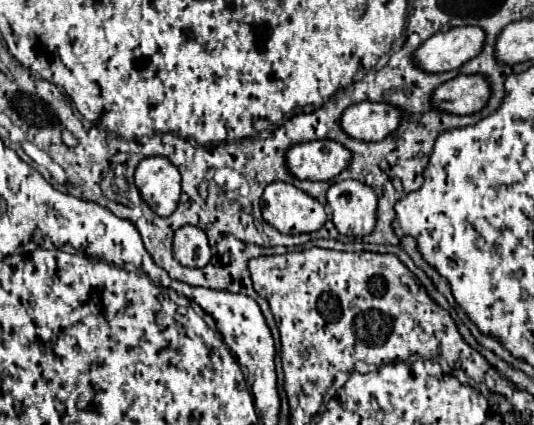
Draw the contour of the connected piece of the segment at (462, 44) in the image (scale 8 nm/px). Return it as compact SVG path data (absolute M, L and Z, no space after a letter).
M454 27L426 39L416 49L414 63L426 73L444 73L460 69L468 59L476 57L484 45L480 27Z

